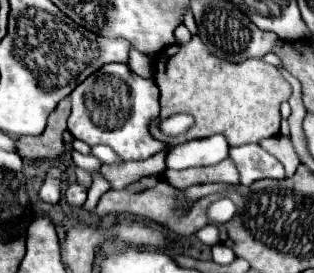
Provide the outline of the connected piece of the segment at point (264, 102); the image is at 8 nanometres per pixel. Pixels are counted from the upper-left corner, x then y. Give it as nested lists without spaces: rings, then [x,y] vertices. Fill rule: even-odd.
[[[193,36],[191,42],[187,44],[171,44],[165,50],[159,52],[161,56],[155,58],[155,82],[159,86],[159,102],[161,102],[161,116],[159,120],[171,116],[171,114],[191,114],[195,124],[193,128],[183,134],[183,136],[161,136],[161,140],[171,142],[171,144],[183,144],[187,140],[197,140],[201,138],[201,134],[225,134],[231,146],[239,146],[239,144],[251,144],[251,142],[259,142],[263,138],[275,136],[275,132],[279,132],[279,122],[281,122],[281,114],[279,114],[279,106],[281,102],[289,100],[291,96],[291,86],[285,78],[281,78],[281,72],[277,68],[273,68],[271,64],[265,64],[259,58],[249,58],[245,62],[221,62],[221,58],[209,54],[209,50],[205,50],[205,44],[201,42],[201,38]]]

